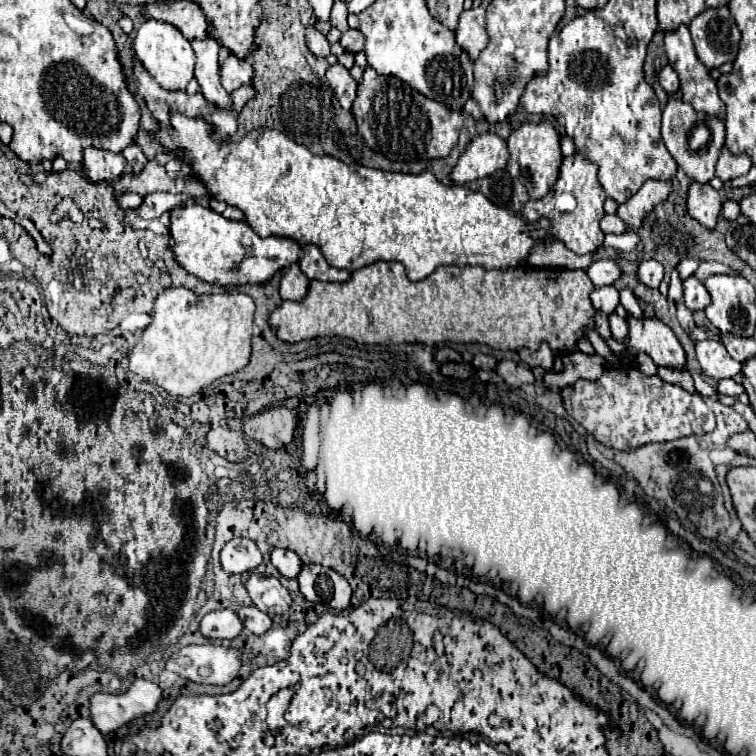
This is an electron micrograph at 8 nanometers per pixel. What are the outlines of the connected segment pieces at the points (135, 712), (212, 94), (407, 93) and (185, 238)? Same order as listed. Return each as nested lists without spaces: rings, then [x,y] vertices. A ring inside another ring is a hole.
[[[135,680],[123,694],[95,694],[91,698],[91,720],[103,734],[111,734],[139,716],[151,716],[161,698],[163,690],[157,684]]]
[[[213,38],[207,40],[193,40],[191,42],[195,54],[197,54],[197,66],[195,66],[195,78],[201,86],[201,94],[207,102],[215,104],[217,108],[231,108],[231,98],[225,92],[225,88],[219,82],[219,44]]]
[[[365,68],[363,80],[357,84],[357,98],[351,112],[365,144],[373,152],[395,162],[449,156],[463,126],[461,110],[449,110],[447,106],[415,92],[395,76],[379,76],[373,68]]]
[[[191,204],[191,206],[181,206],[171,210],[171,238],[175,240],[173,252],[177,262],[193,276],[201,278],[203,282],[209,284],[219,284],[219,286],[237,286],[237,284],[265,284],[277,274],[279,270],[291,266],[293,262],[299,262],[303,258],[303,248],[289,238],[279,238],[279,236],[269,236],[261,238],[257,236],[247,222],[235,222],[227,220],[221,214],[217,214],[211,208],[205,208],[201,204]]]

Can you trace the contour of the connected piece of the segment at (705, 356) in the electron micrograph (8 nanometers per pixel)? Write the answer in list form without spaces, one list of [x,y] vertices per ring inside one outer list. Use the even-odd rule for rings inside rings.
[[[715,340],[697,342],[697,360],[701,364],[703,374],[715,380],[733,378],[735,374],[741,372],[741,362],[733,360],[725,346]]]

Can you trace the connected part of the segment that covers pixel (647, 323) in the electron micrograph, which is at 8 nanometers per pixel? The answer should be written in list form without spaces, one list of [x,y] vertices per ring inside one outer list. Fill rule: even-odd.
[[[629,318],[629,350],[631,356],[647,352],[657,366],[685,370],[687,358],[671,328],[657,318]]]

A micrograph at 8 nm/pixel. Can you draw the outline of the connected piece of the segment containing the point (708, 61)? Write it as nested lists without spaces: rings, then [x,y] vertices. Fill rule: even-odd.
[[[727,6],[705,10],[695,16],[689,24],[689,32],[695,52],[707,68],[719,68],[721,64],[735,60],[741,34]]]

